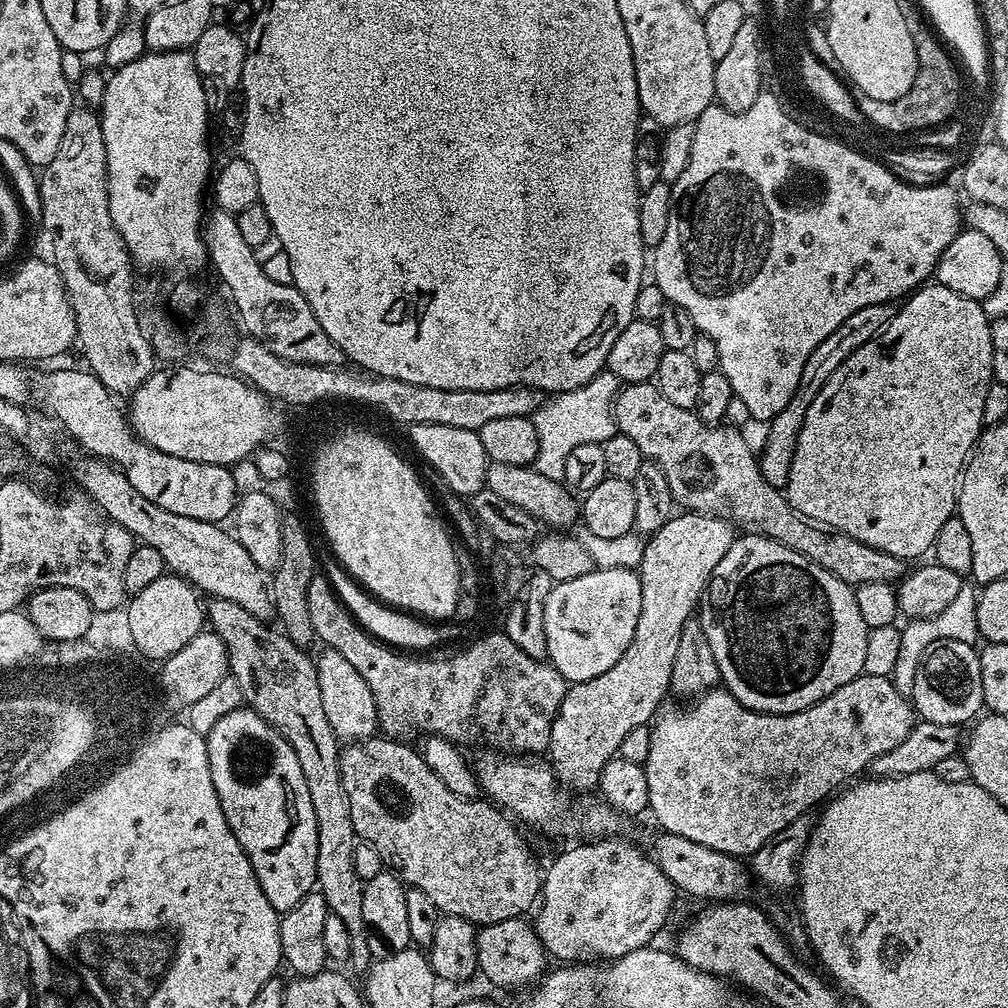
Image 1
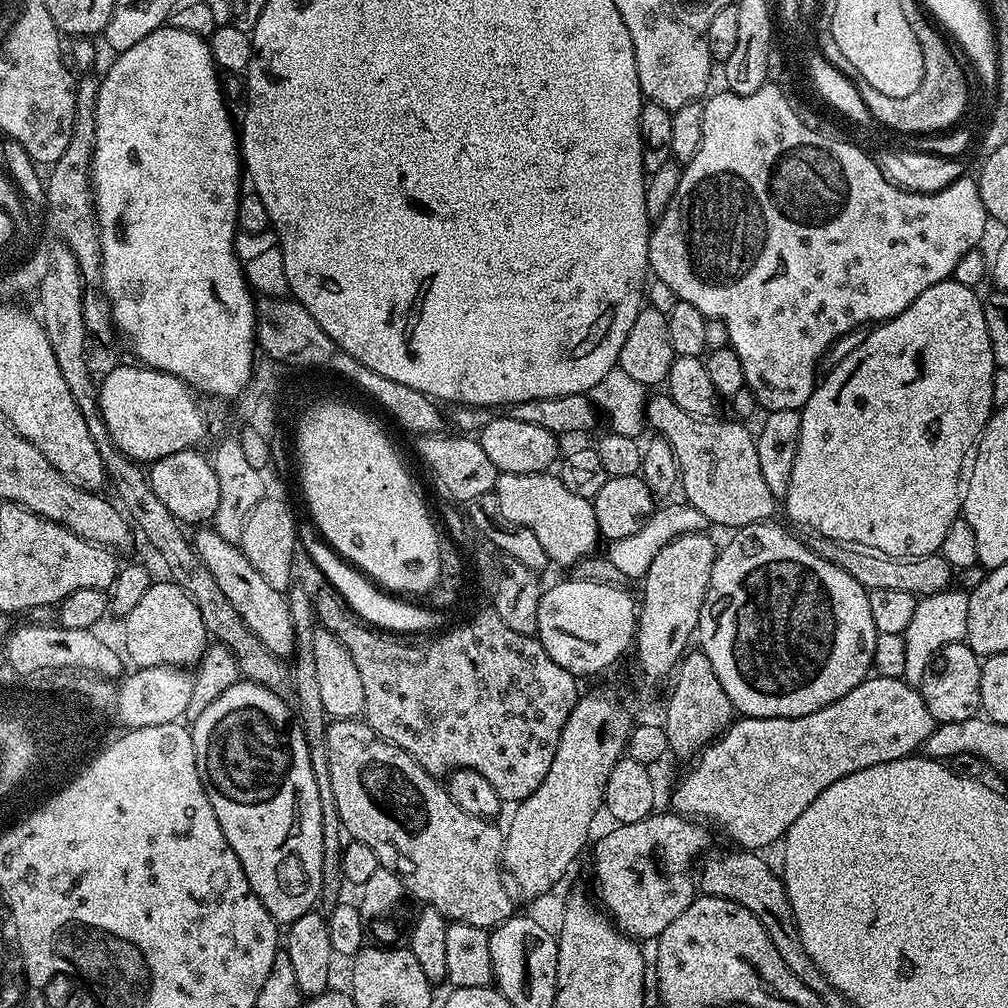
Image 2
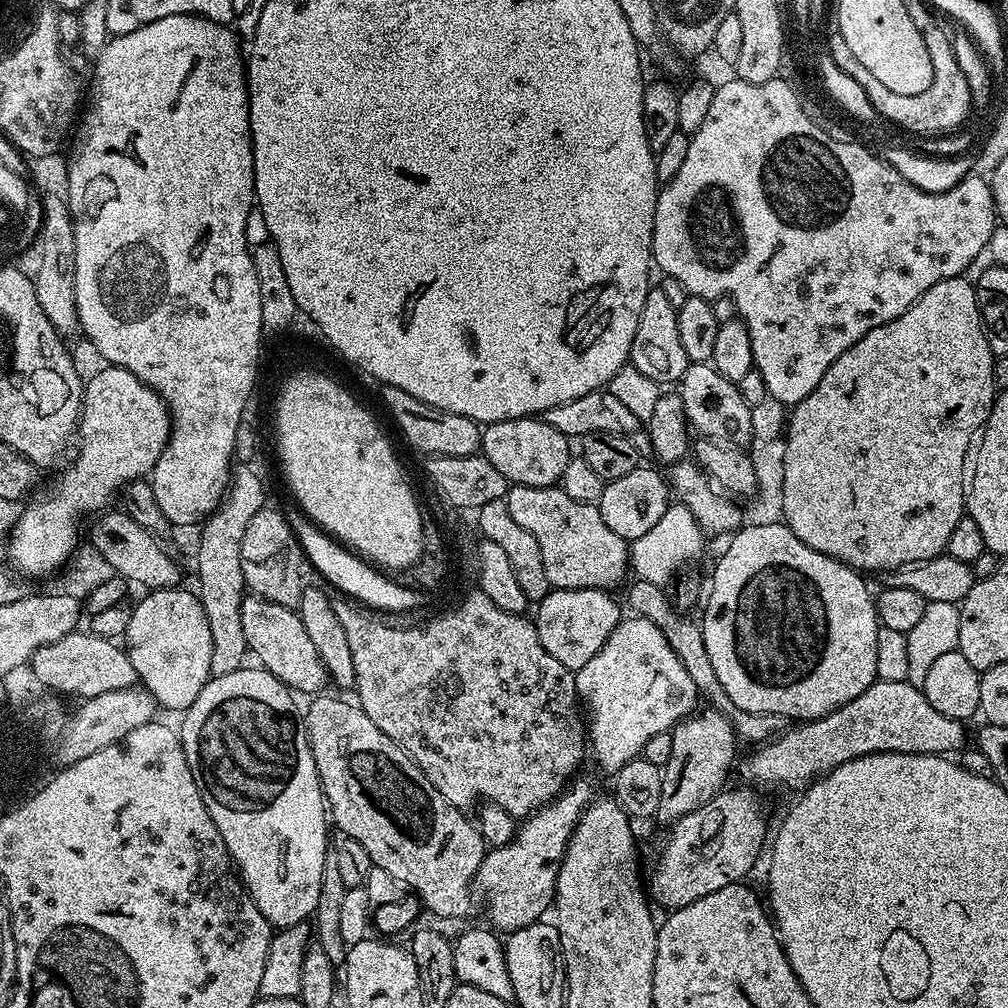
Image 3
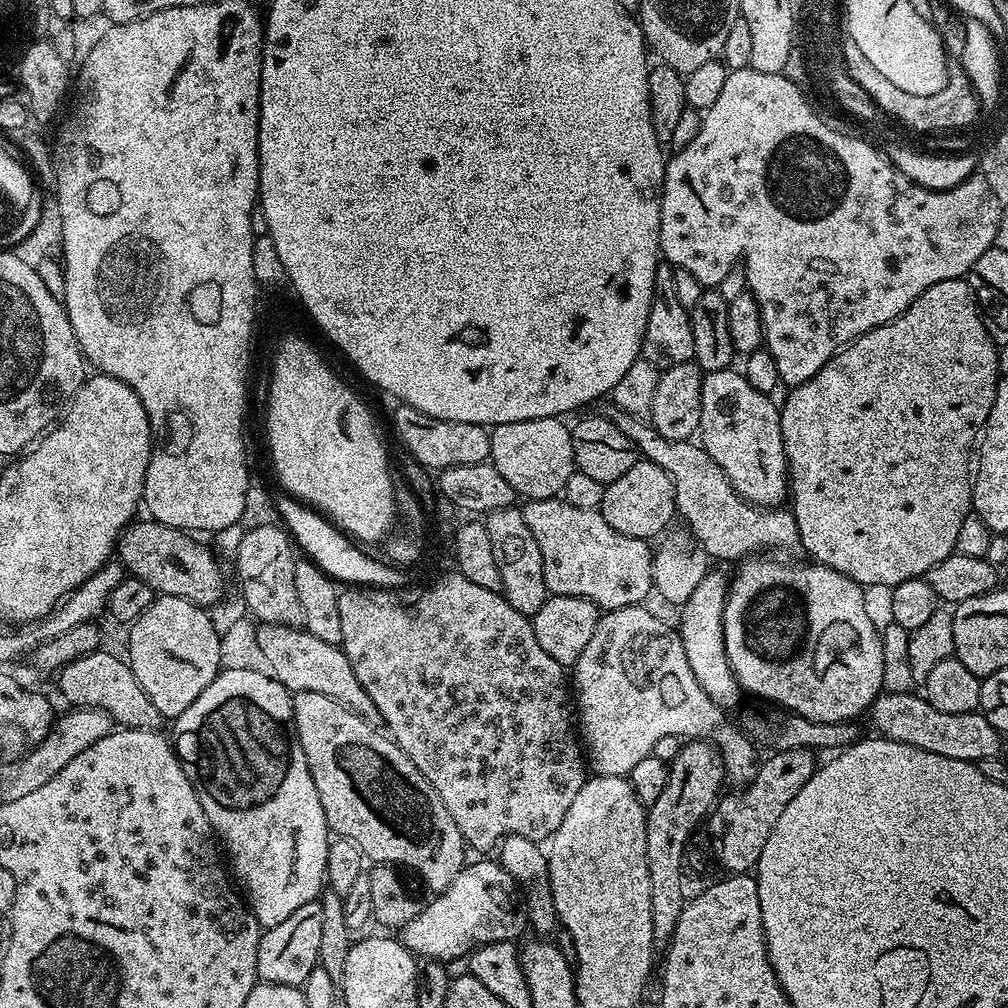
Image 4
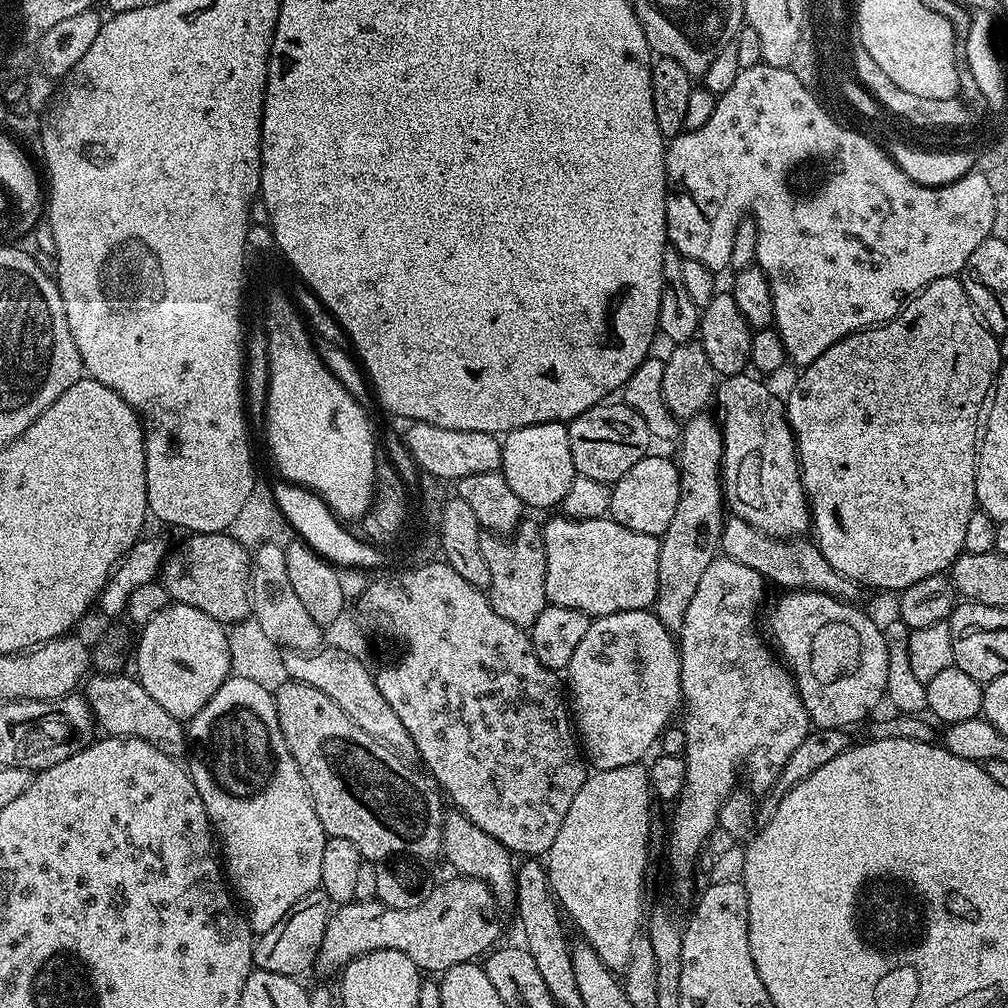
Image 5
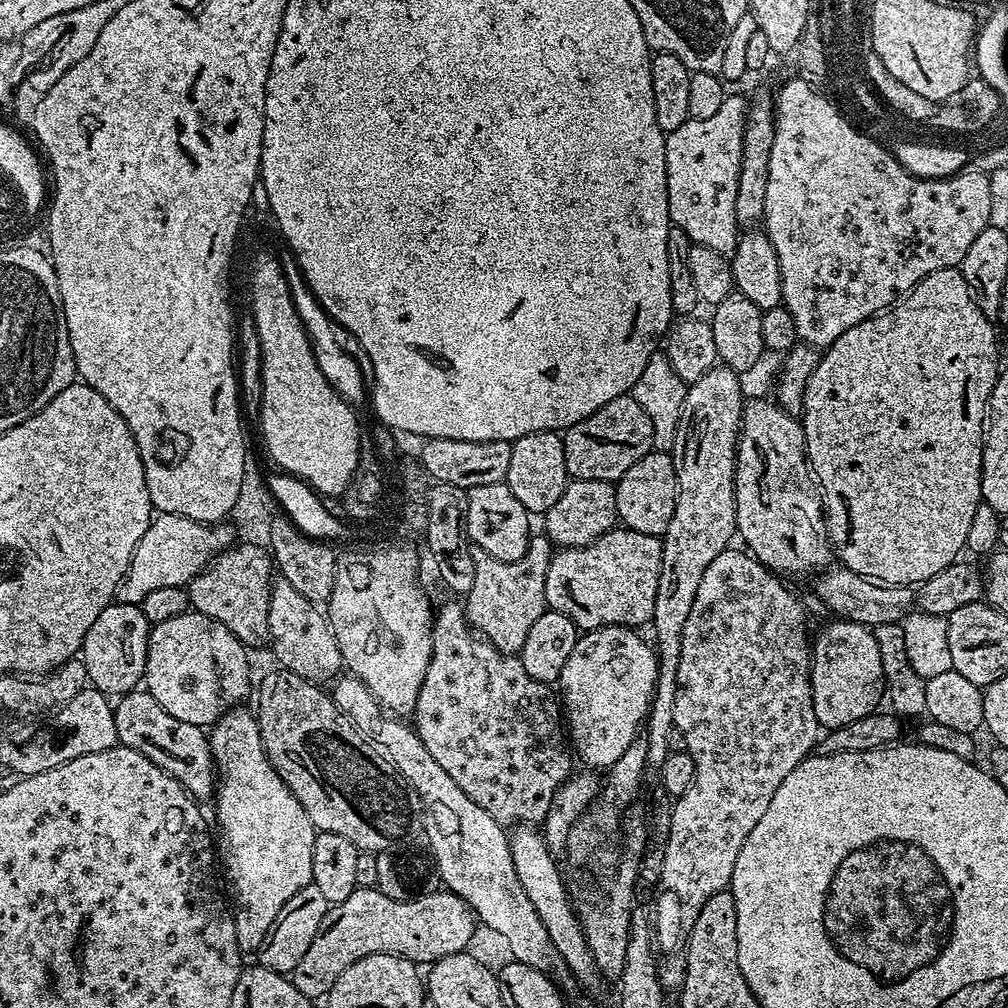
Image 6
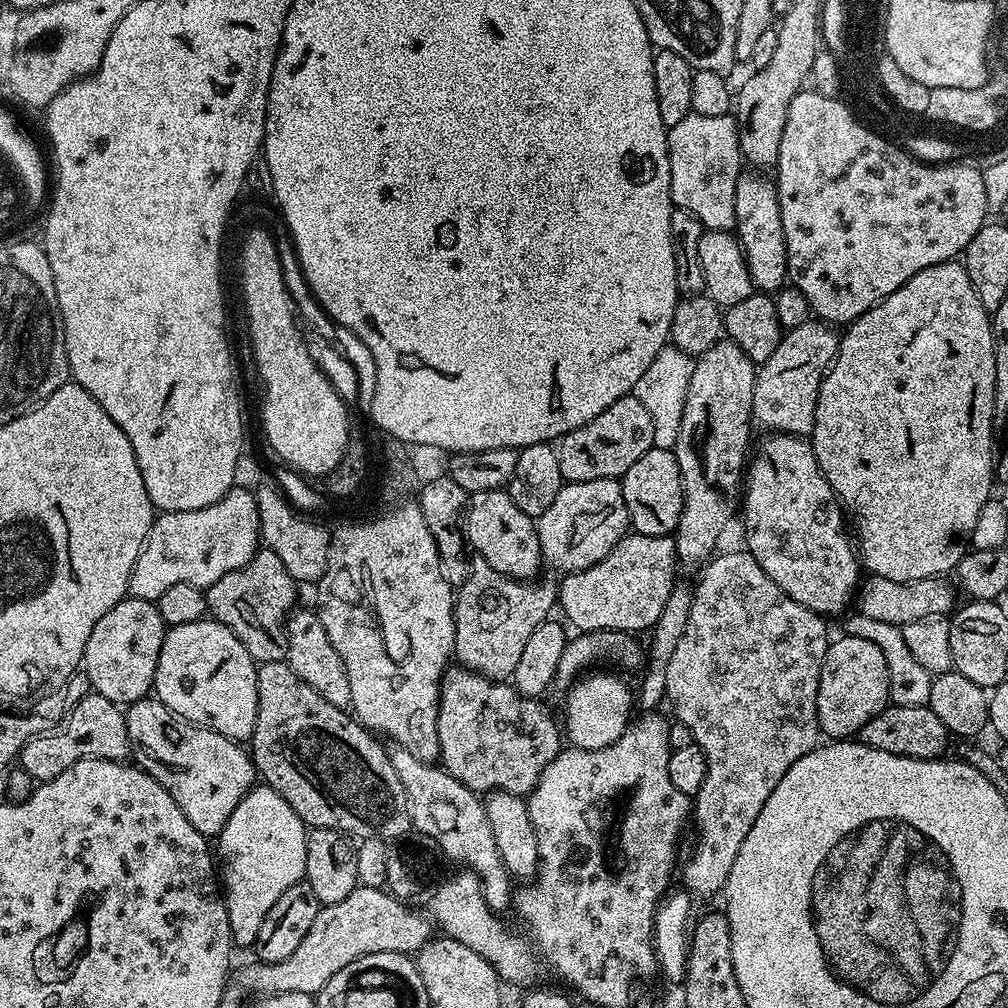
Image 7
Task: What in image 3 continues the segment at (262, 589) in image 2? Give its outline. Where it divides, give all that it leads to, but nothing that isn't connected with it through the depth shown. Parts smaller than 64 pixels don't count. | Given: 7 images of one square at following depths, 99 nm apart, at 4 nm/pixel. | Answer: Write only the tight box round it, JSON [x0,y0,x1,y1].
[242,594,328,693]

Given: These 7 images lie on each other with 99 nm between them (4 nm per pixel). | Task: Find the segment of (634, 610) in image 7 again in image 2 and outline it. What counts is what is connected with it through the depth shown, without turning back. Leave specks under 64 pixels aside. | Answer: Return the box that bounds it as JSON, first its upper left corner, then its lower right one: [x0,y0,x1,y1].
[494,472,602,566]

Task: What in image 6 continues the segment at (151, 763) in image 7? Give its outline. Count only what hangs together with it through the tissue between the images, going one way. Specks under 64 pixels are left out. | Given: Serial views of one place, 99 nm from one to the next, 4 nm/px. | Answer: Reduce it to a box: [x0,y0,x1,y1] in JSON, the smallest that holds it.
[114,690,218,802]

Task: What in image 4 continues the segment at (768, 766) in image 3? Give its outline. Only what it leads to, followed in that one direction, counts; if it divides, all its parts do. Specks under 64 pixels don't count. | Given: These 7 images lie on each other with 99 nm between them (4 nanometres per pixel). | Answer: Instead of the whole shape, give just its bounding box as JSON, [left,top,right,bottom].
[871,691,1002,764]

